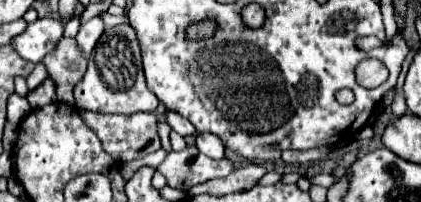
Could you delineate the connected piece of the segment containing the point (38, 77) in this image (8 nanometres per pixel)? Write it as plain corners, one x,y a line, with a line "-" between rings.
39,63
39,65
33,69
33,73
27,77
27,87
29,87
29,91
37,89
45,79
47,79
47,69

